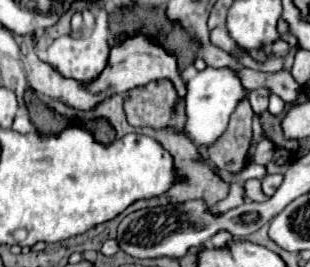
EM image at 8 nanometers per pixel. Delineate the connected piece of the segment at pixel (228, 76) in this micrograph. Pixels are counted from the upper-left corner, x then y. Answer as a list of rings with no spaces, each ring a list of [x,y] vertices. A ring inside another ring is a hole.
[[[192,64],[182,72],[182,77],[187,85],[187,94],[185,94],[185,116],[187,116],[187,120],[185,120],[185,134],[197,146],[199,154],[205,154],[205,150],[211,144],[215,144],[219,140],[219,136],[225,132],[229,116],[233,114],[233,110],[237,108],[237,104],[247,96],[247,90],[241,86],[241,80],[233,72],[229,72],[229,68],[219,68],[219,70],[217,68],[205,68],[201,72]]]

